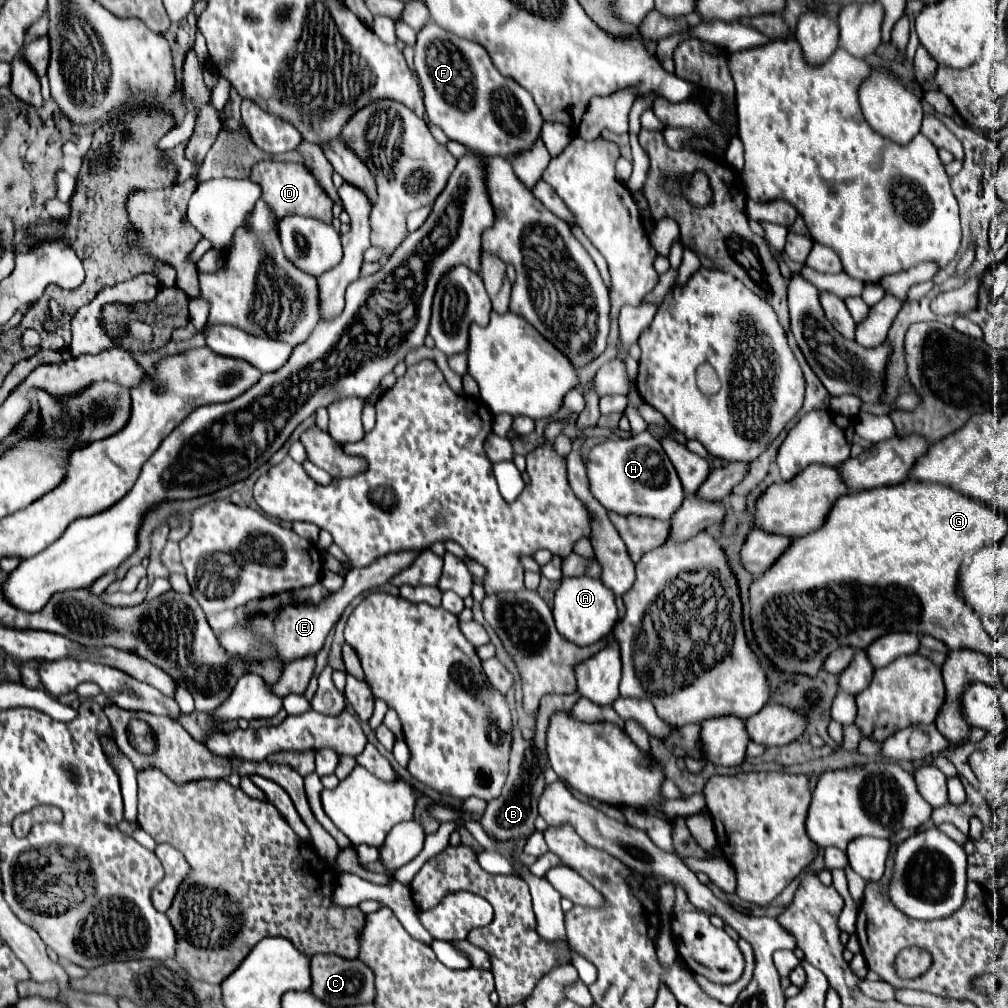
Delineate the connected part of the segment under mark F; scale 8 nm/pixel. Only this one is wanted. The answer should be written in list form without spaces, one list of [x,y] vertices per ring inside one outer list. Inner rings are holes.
[[[430,20],[418,32],[414,66],[422,84],[428,120],[440,126],[450,140],[464,144],[472,152],[510,158],[532,146],[540,134],[542,116],[532,96],[514,78],[508,78],[496,70],[484,46],[458,38]],[[468,72],[472,74],[472,104],[462,110],[456,102],[468,94]],[[504,126],[514,126],[514,134]]]

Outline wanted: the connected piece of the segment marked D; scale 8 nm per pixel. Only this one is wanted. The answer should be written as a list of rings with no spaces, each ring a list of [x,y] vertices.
[[[262,160],[252,168],[250,180],[262,186],[262,198],[264,202],[268,202],[270,210],[276,214],[278,220],[288,214],[298,214],[332,224],[332,200],[326,196],[326,192],[318,186],[318,182],[308,174],[308,170],[302,164]]]

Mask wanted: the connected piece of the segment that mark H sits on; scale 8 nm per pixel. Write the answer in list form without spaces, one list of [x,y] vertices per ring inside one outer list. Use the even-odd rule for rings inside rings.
[[[648,430],[634,434],[626,440],[608,440],[594,446],[590,450],[586,468],[592,494],[600,500],[600,504],[606,510],[624,516],[638,514],[658,520],[670,520],[670,516],[678,510],[680,502],[684,500],[684,488],[670,458]]]

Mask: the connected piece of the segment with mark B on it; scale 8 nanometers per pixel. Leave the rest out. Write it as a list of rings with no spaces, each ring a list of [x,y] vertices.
[[[578,692],[574,694],[548,694],[540,700],[540,718],[538,718],[538,730],[536,738],[526,740],[518,728],[514,728],[514,742],[512,742],[512,752],[510,752],[510,772],[506,786],[500,794],[500,798],[494,798],[488,804],[488,810],[480,816],[480,826],[494,834],[498,840],[508,840],[514,836],[526,836],[534,832],[534,820],[538,816],[536,802],[540,794],[544,792],[544,768],[548,764],[548,752],[546,752],[546,730],[550,722],[550,714],[556,710],[570,710],[574,702],[580,698]]]

